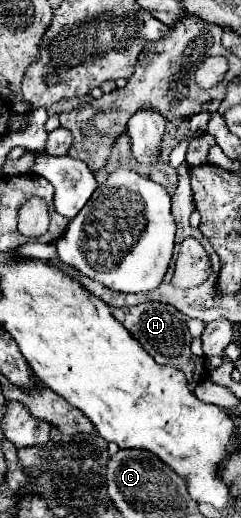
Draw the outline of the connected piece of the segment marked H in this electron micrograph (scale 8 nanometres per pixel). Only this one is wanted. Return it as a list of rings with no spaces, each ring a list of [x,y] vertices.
[[[143,303],[143,305],[135,305],[135,307],[115,307],[111,309],[115,319],[119,323],[123,323],[123,327],[143,345],[143,349],[147,349],[147,353],[159,363],[159,365],[173,365],[175,369],[183,371],[191,377],[195,359],[193,353],[189,349],[191,345],[191,335],[187,329],[187,317],[183,313],[179,313],[175,307],[165,305],[165,303]]]

